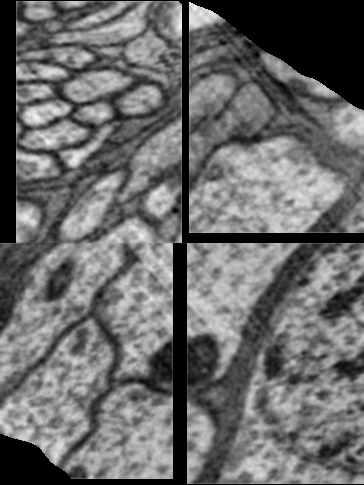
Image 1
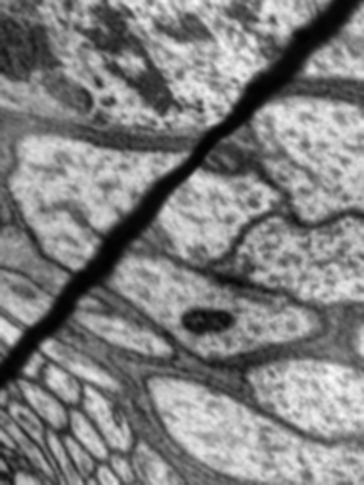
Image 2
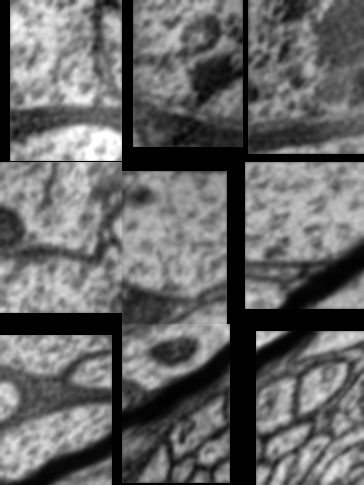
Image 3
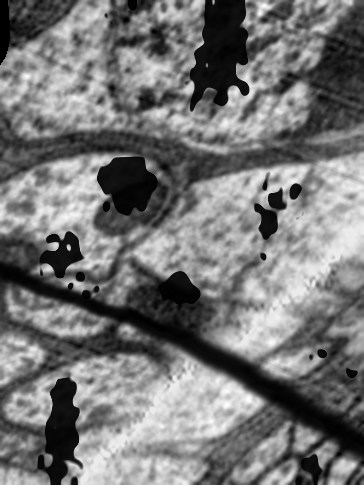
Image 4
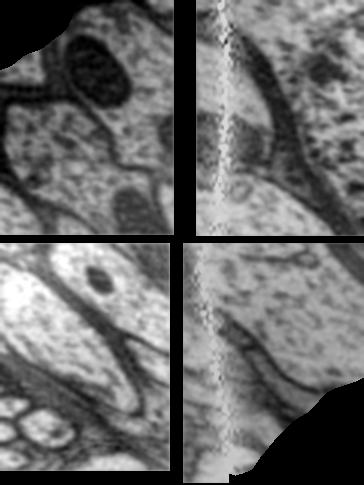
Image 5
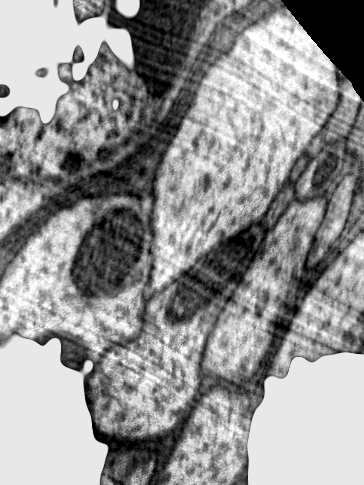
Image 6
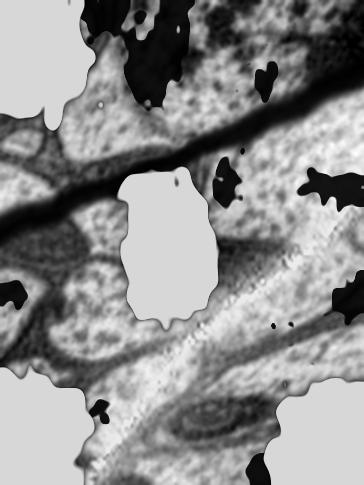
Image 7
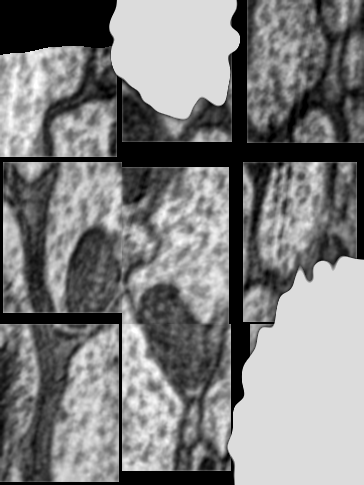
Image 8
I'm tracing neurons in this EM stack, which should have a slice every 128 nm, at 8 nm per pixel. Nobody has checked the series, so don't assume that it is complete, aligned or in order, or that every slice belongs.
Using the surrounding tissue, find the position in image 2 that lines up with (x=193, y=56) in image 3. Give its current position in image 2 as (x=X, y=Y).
(x=208, y=84)

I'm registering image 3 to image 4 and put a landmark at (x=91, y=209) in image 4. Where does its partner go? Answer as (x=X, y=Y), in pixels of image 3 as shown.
(x=90, y=175)

